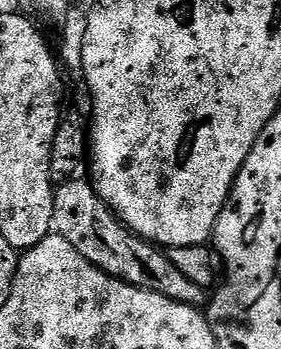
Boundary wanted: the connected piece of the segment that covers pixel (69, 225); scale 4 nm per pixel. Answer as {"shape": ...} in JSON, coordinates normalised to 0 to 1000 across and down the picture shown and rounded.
{"shape":[[[238,510],[210,521],[221,524],[210,536],[203,527],[189,539],[189,659],[221,673],[228,691],[242,691],[242,702],[256,702],[270,725],[285,725],[285,736],[299,736],[331,765],[352,765],[370,782],[438,799],[473,822],[552,834],[612,862],[715,883],[740,857],[737,825],[694,817],[683,805],[669,805],[669,794],[630,779],[594,728],[480,673],[459,650],[427,636],[420,619],[342,556],[331,521],[278,510]]]}

